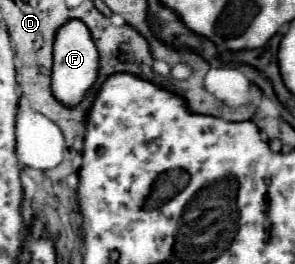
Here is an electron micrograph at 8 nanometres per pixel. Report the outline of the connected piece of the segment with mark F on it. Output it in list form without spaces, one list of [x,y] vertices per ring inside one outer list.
[[[70,20],[56,32],[56,40],[54,40],[52,96],[60,104],[74,108],[86,98],[86,94],[92,88],[92,84],[96,82],[96,78],[98,78],[98,50],[90,38],[90,32],[88,32],[86,24],[82,24],[80,20]]]

